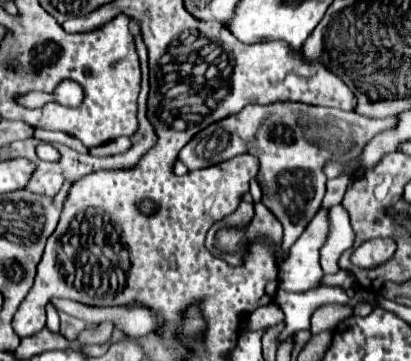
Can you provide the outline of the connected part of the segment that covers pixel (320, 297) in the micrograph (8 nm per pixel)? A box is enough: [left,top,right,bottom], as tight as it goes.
[275,286,349,336]

